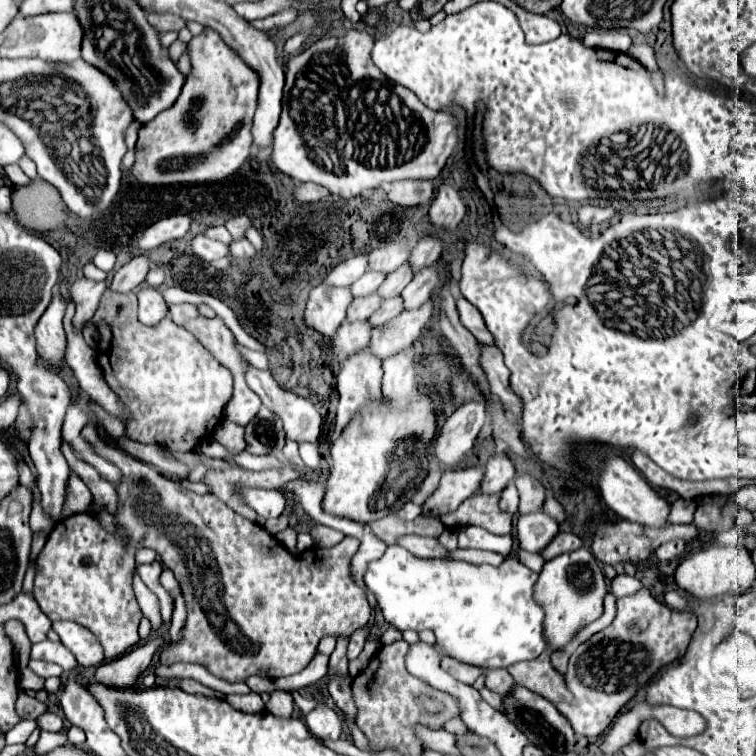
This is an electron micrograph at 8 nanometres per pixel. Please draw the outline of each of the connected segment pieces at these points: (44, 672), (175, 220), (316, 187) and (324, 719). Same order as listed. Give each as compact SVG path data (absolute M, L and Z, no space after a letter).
M31 660L29 662L29 668L41 676L41 678L49 678L49 676L61 676L61 666L59 664L53 664L53 662L43 662L43 660Z
M189 213L187 214L173 214L151 224L137 240L139 250L153 250L159 248L165 242L171 240L179 240L187 234L190 229L193 219Z
M309 182L309 184L299 184L295 188L295 198L301 202L317 202L323 198L333 198L333 194L325 186Z
M321 704L313 712L309 712L305 716L305 722L307 722L307 728L311 730L311 734L319 740L339 740L343 734L341 716L325 704Z

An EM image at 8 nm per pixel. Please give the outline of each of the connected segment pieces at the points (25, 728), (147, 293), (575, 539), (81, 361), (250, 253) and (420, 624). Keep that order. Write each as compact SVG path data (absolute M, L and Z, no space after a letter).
M21 720L15 728L11 728L11 730L5 734L7 744L23 744L35 728L37 728L37 722L35 722L35 720Z
M145 286L137 292L139 298L139 322L143 322L145 326L155 326L159 320L163 320L167 316L167 304L163 294L157 288Z
M559 532L559 534L551 540L551 544L547 544L547 548L543 548L541 556L543 556L545 560L551 560L551 558L555 558L555 556L559 556L559 554L563 554L563 552L571 552L571 550L575 550L575 548L579 548L579 546L583 546L583 542L579 540L579 536L575 536L575 534L571 534L571 532Z
M71 300L67 304L67 316L65 316L65 332L67 332L67 340L69 340L65 360L73 368L75 378L79 382L81 390L87 392L105 412L109 412L111 416L123 420L123 418L129 416L125 412L125 404L105 384L103 372L101 372L101 368L97 364L96 352L87 346L83 334L81 332L75 332L73 328L72 319L75 309L75 302Z
M233 240L231 244L229 244L229 248L231 248L231 254L233 254L233 258L253 258L257 252L255 252L255 248L249 244L249 240Z
M389 546L387 552L369 562L365 570L365 586L375 594L377 604L389 624L403 630L433 630L437 636L437 646L445 648L457 660L479 668L507 668L523 660L535 660L541 652L549 648L545 638L545 612L533 598L533 586L537 582L537 572L529 570L517 558L505 558L499 568L493 566L473 566L457 560L429 560L417 558L405 548Z

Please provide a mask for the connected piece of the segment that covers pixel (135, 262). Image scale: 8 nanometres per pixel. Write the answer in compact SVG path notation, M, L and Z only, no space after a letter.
M147 254L135 256L131 262L127 262L115 274L115 278L111 282L111 290L115 290L115 292L131 292L133 288L137 288L145 280L145 274L149 272L149 266L151 266L151 260L149 260Z

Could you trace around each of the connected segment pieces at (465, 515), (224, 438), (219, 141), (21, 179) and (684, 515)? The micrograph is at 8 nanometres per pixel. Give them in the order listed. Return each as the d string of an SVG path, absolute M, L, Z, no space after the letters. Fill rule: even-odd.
M473 494L455 512L443 514L441 522L453 526L481 526L493 534L511 534L513 516L499 508L499 494Z
M225 420L225 422L221 422L221 424L217 426L217 430L213 432L213 438L215 438L217 442L221 442L225 448L229 448L231 454L237 454L237 452L241 452L241 450L245 448L243 432L245 432L243 426Z
M205 28L199 36L189 42L191 50L191 72L187 74L185 86L179 100L147 122L139 130L139 140L135 146L135 164L131 174L141 184L183 184L183 182L215 182L237 172L249 158L253 136L253 114L257 110L259 94L259 74L231 48L223 42L219 32Z
M7 166L5 168L5 172L7 172L7 178L15 184L15 186L25 186L25 184L29 184L29 178L25 176L25 172L19 168L19 166Z
M675 500L669 508L667 520L671 524L691 524L693 522L693 512L695 512L695 502L693 500Z

